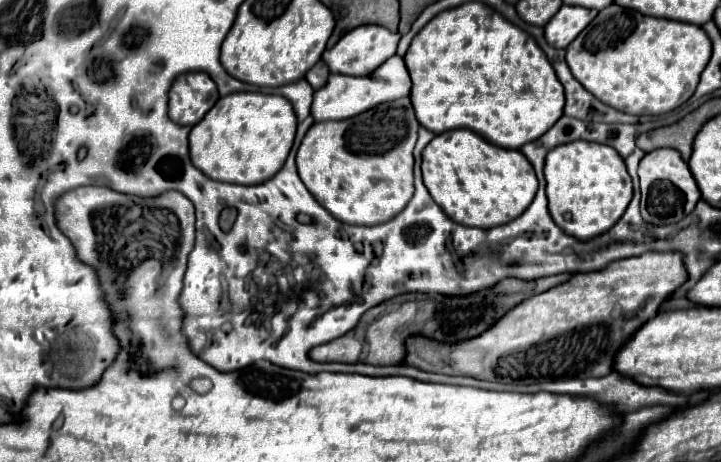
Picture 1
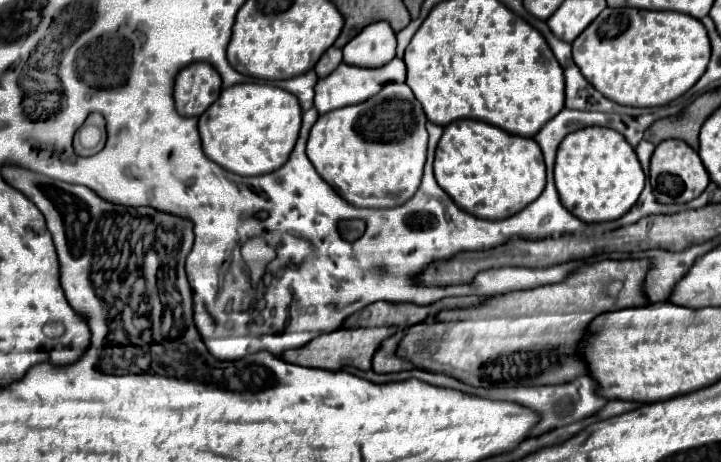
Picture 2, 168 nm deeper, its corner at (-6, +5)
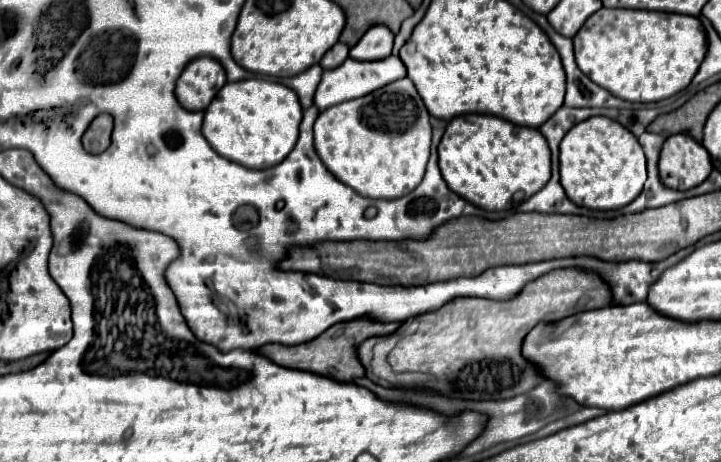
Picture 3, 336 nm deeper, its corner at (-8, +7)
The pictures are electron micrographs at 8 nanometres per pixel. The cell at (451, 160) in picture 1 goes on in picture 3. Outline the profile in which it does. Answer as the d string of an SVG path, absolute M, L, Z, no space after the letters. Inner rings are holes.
M463 114L447 124L439 144L439 168L447 186L487 212L517 208L551 178L551 152L535 128L515 126L489 114Z

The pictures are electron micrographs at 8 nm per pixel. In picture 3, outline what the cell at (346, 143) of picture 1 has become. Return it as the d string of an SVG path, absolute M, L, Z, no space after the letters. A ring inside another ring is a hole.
M409 78L363 98L323 110L315 122L315 150L327 170L365 198L401 198L423 180L431 148L429 112Z

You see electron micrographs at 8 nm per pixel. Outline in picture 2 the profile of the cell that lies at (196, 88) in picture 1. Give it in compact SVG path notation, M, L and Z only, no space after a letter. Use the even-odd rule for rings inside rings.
M207 62L185 66L175 80L175 106L181 116L201 116L221 94L221 76Z

